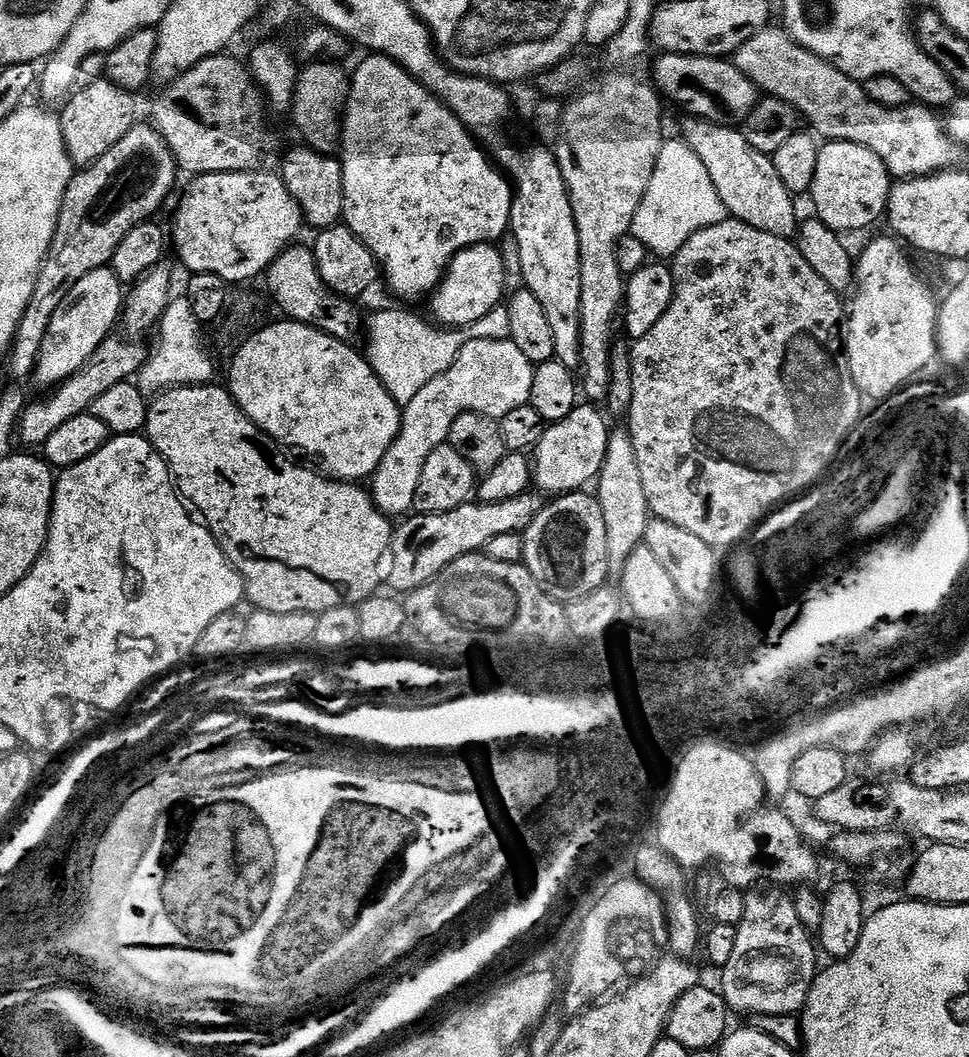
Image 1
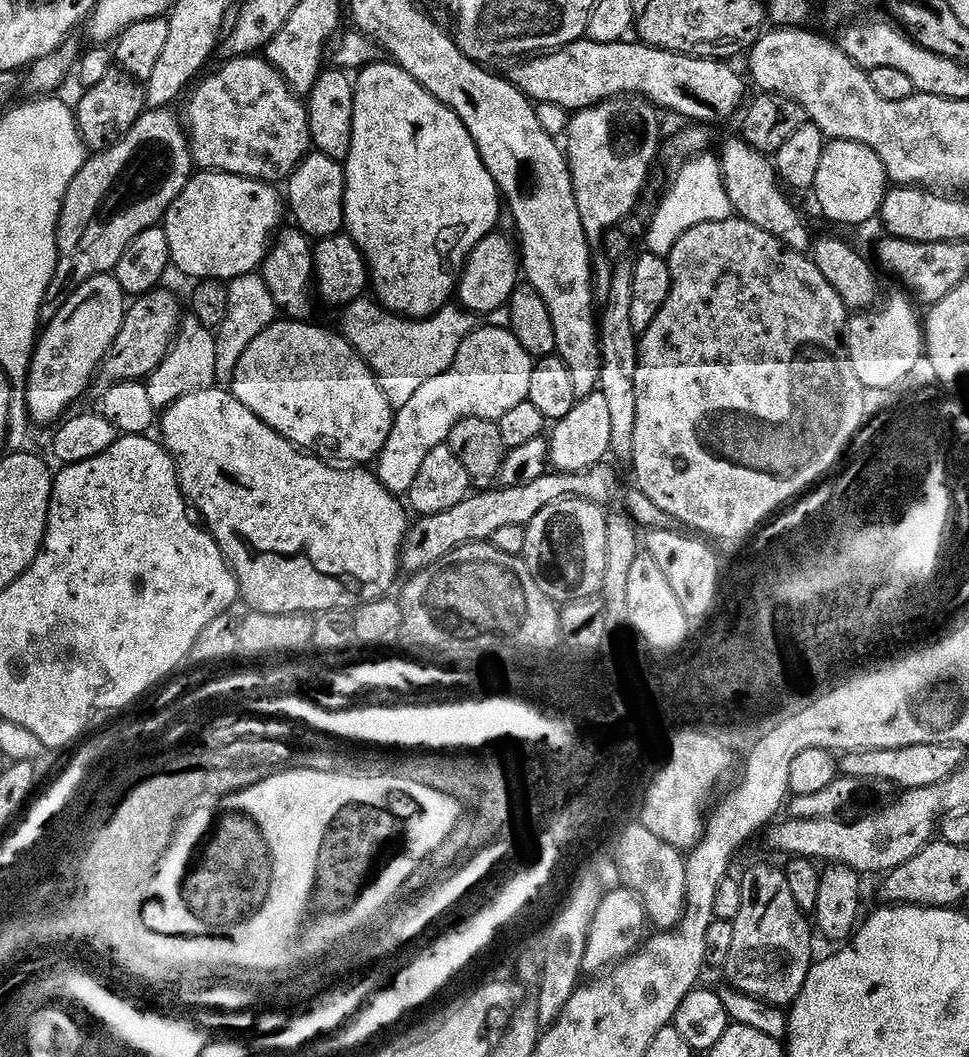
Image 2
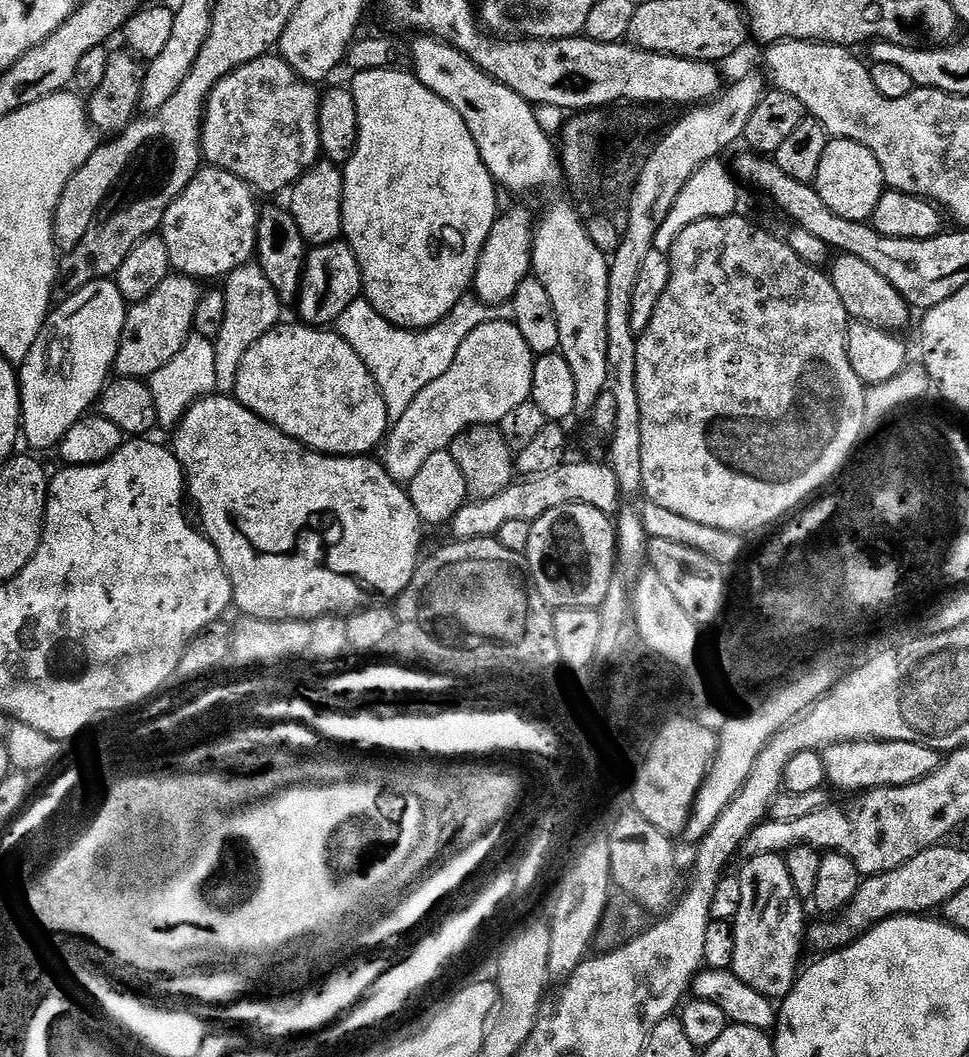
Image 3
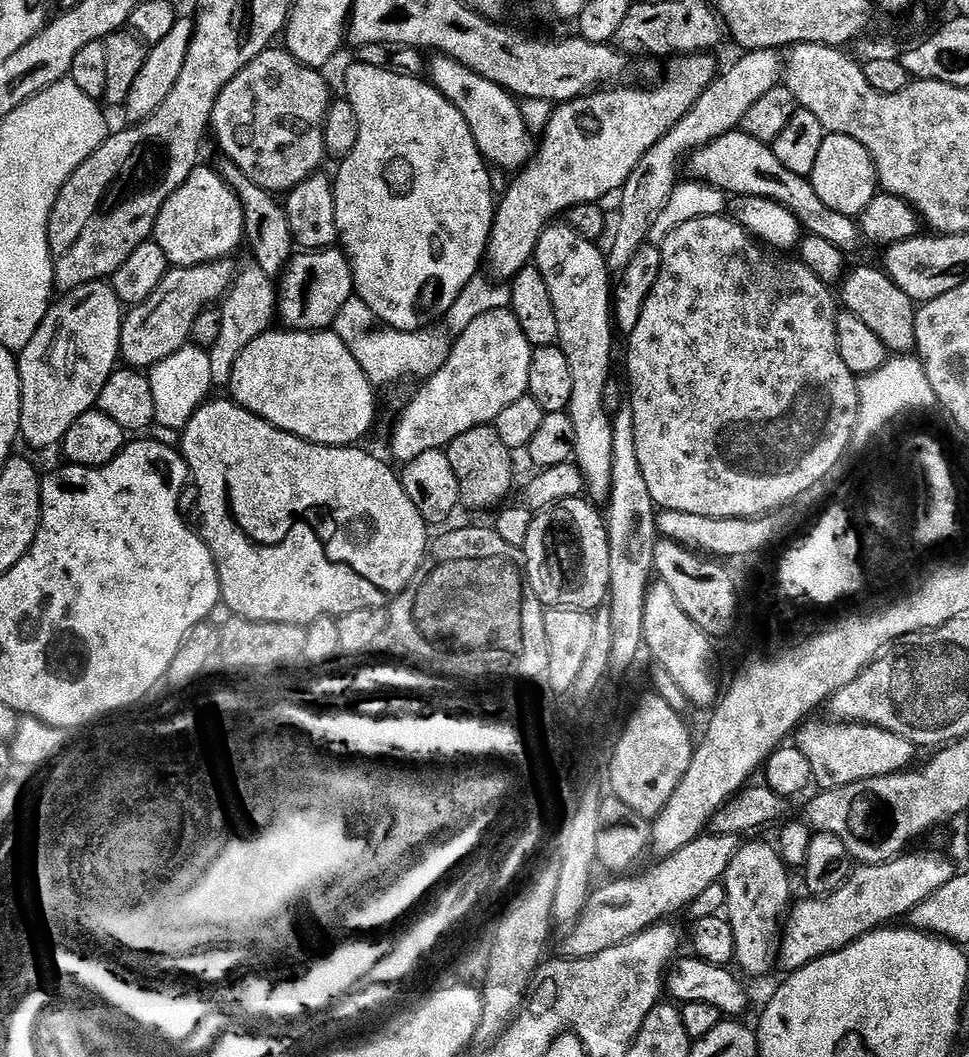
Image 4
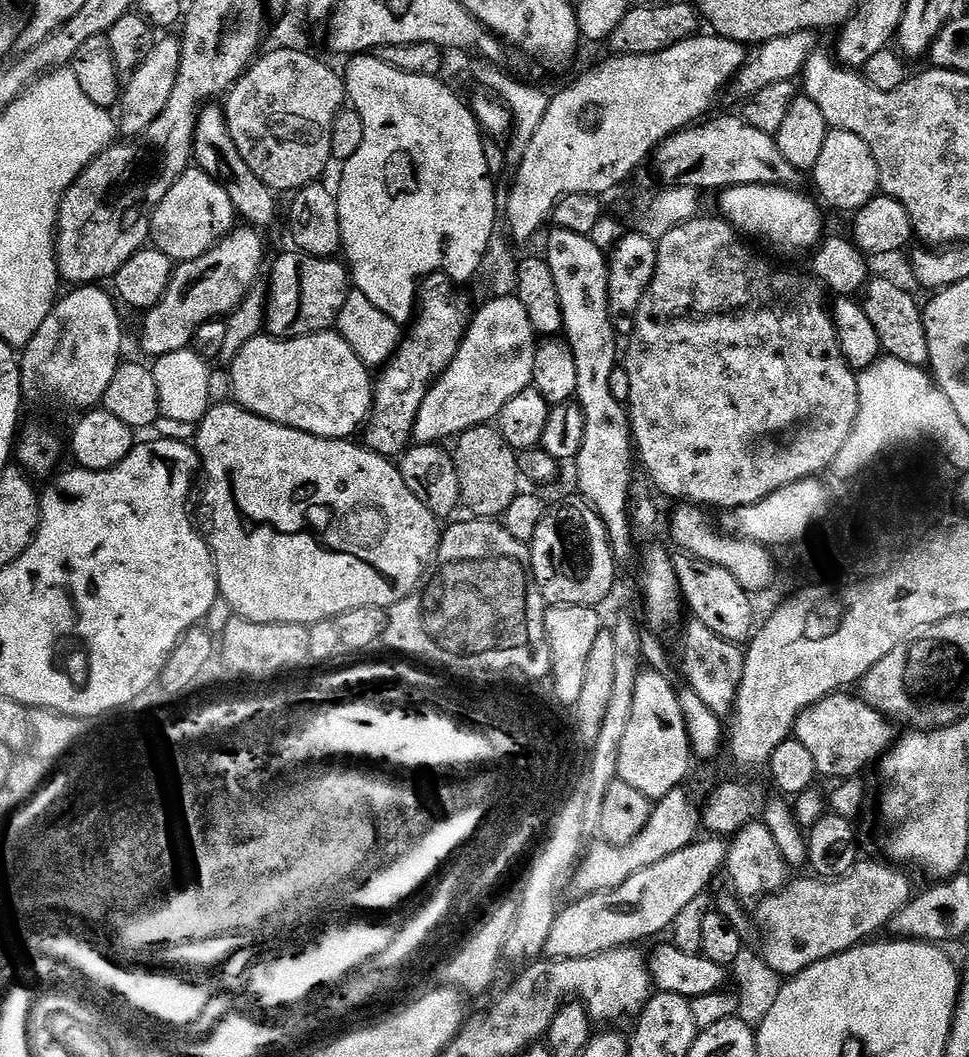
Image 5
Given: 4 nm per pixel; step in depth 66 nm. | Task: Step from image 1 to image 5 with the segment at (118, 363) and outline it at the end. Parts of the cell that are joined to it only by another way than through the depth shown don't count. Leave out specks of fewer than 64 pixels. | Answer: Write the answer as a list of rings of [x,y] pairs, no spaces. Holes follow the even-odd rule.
[[[251,226],[233,227],[232,231],[206,254],[177,263],[173,267],[166,292],[154,307],[143,313],[144,325],[140,328],[140,348],[150,356],[149,358],[187,349],[191,345],[196,328],[210,320],[227,317],[243,302],[244,296],[257,283],[256,275],[264,264],[264,244],[260,241],[260,236],[261,233]]]

